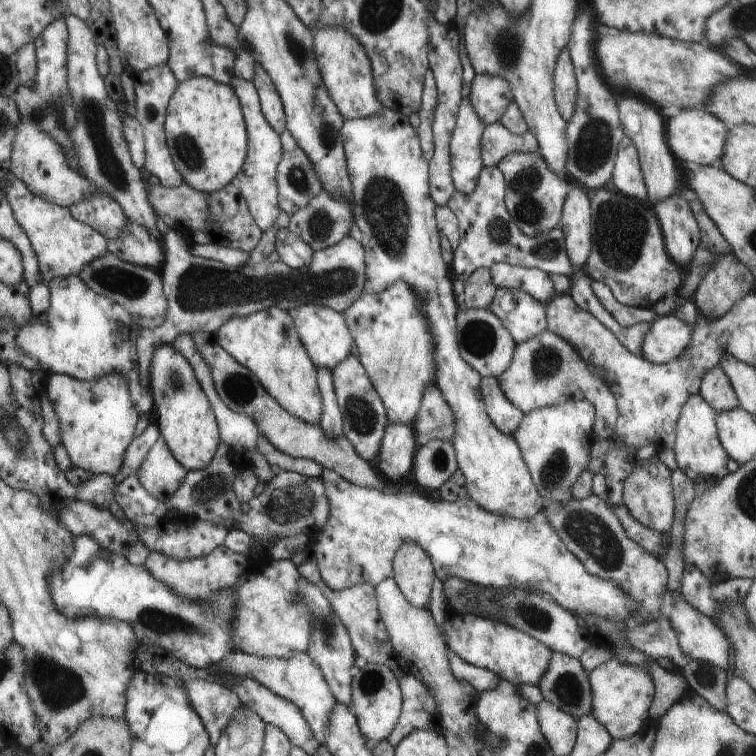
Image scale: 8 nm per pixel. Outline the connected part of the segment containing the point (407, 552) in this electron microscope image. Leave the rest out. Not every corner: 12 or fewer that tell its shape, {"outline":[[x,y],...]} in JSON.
{"outline":[[403,544],[391,576],[407,602],[427,608],[437,572],[417,544]]}

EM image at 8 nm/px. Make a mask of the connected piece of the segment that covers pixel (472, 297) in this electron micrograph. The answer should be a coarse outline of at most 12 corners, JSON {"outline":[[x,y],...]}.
{"outline":[[487,268],[465,282],[465,308],[487,310],[497,286]]}

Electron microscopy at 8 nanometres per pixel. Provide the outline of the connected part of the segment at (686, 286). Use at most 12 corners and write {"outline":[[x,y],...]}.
{"outline":[[689,200],[699,224],[701,246],[687,264],[681,292],[691,300],[705,272],[733,254],[701,202]]}

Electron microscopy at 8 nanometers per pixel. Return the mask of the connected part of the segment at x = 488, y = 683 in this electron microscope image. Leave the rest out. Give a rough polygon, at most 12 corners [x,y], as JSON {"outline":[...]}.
{"outline":[[453,654],[451,668],[457,680],[479,692],[499,688],[503,678],[487,668],[473,666]]}

